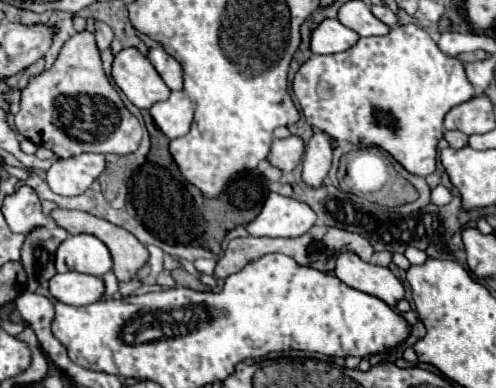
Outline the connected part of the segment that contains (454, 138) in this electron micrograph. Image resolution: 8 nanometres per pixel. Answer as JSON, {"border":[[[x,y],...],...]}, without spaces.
{"border":[[[445,131],[445,141],[449,143],[449,147],[461,149],[467,145],[467,135],[461,131]]]}

